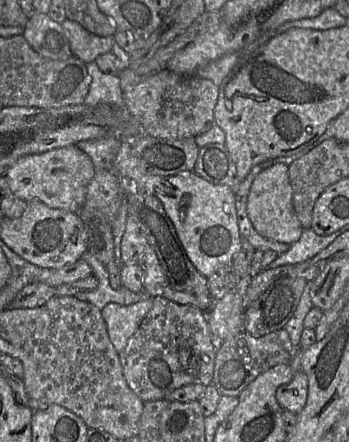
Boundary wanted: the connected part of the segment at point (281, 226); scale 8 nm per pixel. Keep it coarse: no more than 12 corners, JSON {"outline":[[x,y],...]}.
{"outline":[[288,166],[255,177],[246,210],[266,239],[291,245],[303,227]]}

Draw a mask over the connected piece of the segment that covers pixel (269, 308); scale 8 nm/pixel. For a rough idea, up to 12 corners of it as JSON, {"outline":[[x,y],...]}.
{"outline":[[281,277],[244,311],[244,330],[281,330],[307,281]]}

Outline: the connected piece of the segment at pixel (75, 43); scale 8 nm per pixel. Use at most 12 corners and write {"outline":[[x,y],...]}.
{"outline":[[68,18],[61,25],[72,55],[85,63],[112,50],[114,35],[95,35]]}

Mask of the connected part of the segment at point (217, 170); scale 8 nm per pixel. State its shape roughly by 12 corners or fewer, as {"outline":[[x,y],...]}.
{"outline":[[224,144],[200,148],[193,171],[234,194],[242,180]]}

